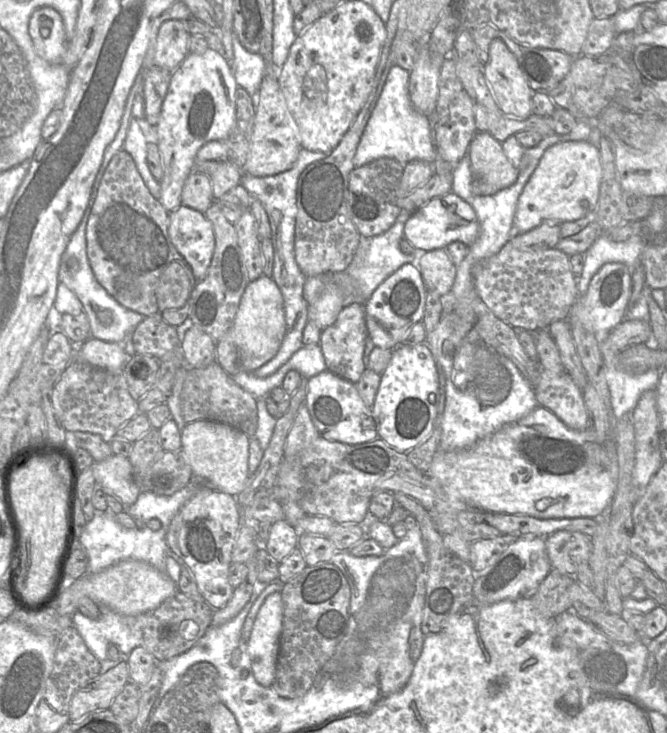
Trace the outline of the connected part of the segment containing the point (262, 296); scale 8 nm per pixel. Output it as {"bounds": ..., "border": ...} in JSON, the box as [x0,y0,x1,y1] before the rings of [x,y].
{"bounds":[231,275,285,372],"border":[[[266,275],[250,281],[241,297],[231,329],[241,369],[254,372],[273,359],[282,345],[285,332],[284,299],[276,282]]]}

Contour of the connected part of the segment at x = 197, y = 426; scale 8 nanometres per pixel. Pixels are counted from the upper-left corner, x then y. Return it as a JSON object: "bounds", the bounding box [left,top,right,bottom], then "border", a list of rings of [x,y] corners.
{"bounds":[182,420,250,497],"border":[[[208,420],[187,424],[182,430],[182,448],[185,461],[191,466],[193,475],[208,479],[218,491],[236,497],[241,493],[250,477],[248,473],[250,438],[242,431],[226,424]]]}

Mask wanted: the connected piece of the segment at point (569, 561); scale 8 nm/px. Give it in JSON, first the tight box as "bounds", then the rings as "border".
{"bounds":[540,530,591,576],"border":[[[558,530],[548,536],[540,536],[545,538],[547,555],[552,569],[559,571],[562,574],[575,576],[580,564],[587,562],[591,554],[591,537],[578,531]]]}

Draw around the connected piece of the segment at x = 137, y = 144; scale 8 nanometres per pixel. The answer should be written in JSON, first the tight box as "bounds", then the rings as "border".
{"bounds":[123,116,160,199],"border":[[[133,116],[130,119],[127,135],[124,141],[123,149],[133,158],[139,174],[151,195],[160,199],[160,182],[155,180],[147,165],[147,141]]]}

